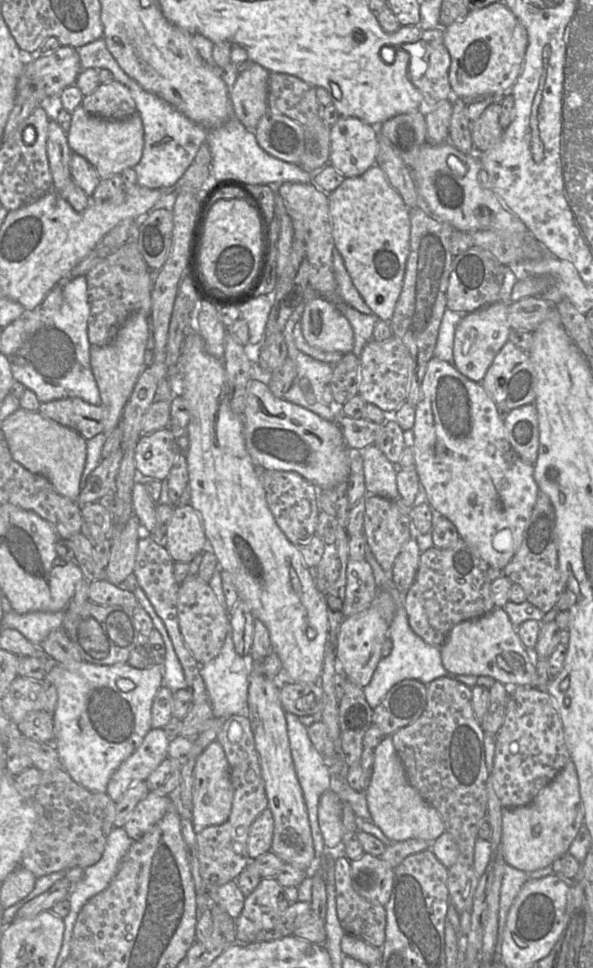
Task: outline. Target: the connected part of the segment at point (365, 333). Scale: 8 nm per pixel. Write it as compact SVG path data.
M329 298L339 312L348 320L354 333L352 354L359 357L365 345L372 340L374 327L379 320L376 315L363 314L338 298Z

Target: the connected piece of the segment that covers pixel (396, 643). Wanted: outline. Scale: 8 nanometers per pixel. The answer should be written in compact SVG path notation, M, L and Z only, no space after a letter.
M365 541L365 560L372 568L375 583L378 589L387 590L396 603L396 612L390 622L388 637L392 641L392 649L388 656L381 658L373 673L372 679L368 685L363 688L363 692L369 706L374 709L383 700L387 692L398 682L406 679L417 680L425 685L437 678L448 677L457 680L469 688L477 685L478 676L474 675L456 675L449 673L442 665L440 647L427 644L423 639L417 636L411 629L407 613L404 608L404 597L406 593L400 592L392 583L390 574L387 574L379 565Z

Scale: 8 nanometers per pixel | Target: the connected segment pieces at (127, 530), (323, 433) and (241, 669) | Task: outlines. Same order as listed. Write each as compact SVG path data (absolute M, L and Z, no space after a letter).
M110 512L112 515L112 530L111 530L111 552L110 552L110 559L106 570L106 580L114 585L119 585L123 583L129 576L133 574L137 549L138 549L138 541L141 538L146 536L150 536L151 532L147 531L144 526L140 523L137 515L133 513L128 521L123 524L122 526L118 526L116 522L113 521L113 513Z
M251 380L243 423L247 451L261 469L296 472L318 489L331 489L348 482L351 451L336 421L324 420L284 398L276 398L267 384Z
M231 624L220 653L210 662L201 664L199 672L205 684L207 697L215 718L232 715L247 716L250 663L248 663L248 658L243 658L235 651Z

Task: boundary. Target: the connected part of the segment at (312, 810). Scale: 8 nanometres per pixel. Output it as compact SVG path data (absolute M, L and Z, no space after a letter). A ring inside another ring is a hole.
M287 712L285 714L285 718L287 723L287 734L289 738L291 756L308 812L309 824L316 856L315 864L321 864L322 866L325 845L318 823L318 803L321 795L325 791L330 790L330 772L327 764L313 746L307 733L307 727L299 721L299 717Z

